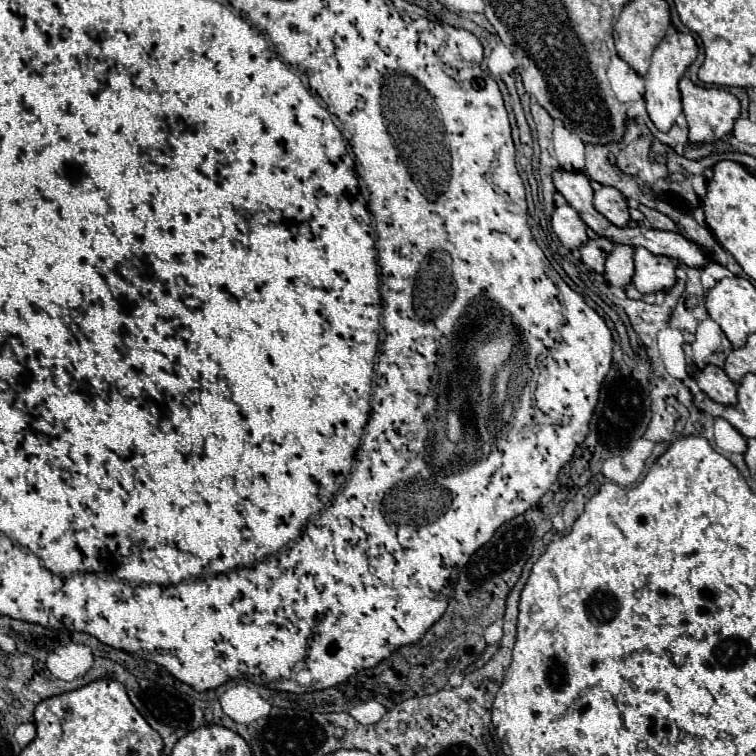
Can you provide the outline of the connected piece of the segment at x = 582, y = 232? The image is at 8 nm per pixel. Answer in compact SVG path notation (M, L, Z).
M560 205L552 213L552 229L568 249L578 249L588 241L586 225L574 207Z

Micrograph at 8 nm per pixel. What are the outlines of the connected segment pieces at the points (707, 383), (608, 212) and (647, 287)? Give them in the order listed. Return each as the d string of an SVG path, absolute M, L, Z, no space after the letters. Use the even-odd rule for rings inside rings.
M704 365L694 373L694 379L698 387L714 401L724 403L724 405L734 405L736 403L736 387L730 383L728 375L722 371L722 367L716 365Z
M602 187L593 195L593 205L598 213L602 213L616 227L626 227L630 221L629 207L626 197L614 187Z
M638 247L634 249L634 265L636 265L636 271L632 277L632 285L640 293L664 291L676 283L674 263L670 257L654 255L644 247Z

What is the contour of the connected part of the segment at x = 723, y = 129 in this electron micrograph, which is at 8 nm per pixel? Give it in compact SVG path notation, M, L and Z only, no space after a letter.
M682 77L680 93L682 93L682 105L684 105L684 115L688 121L692 143L716 141L732 131L734 119L738 119L738 115L740 115L740 101L730 91L726 91L722 87L700 87L700 85L692 83L692 79Z

